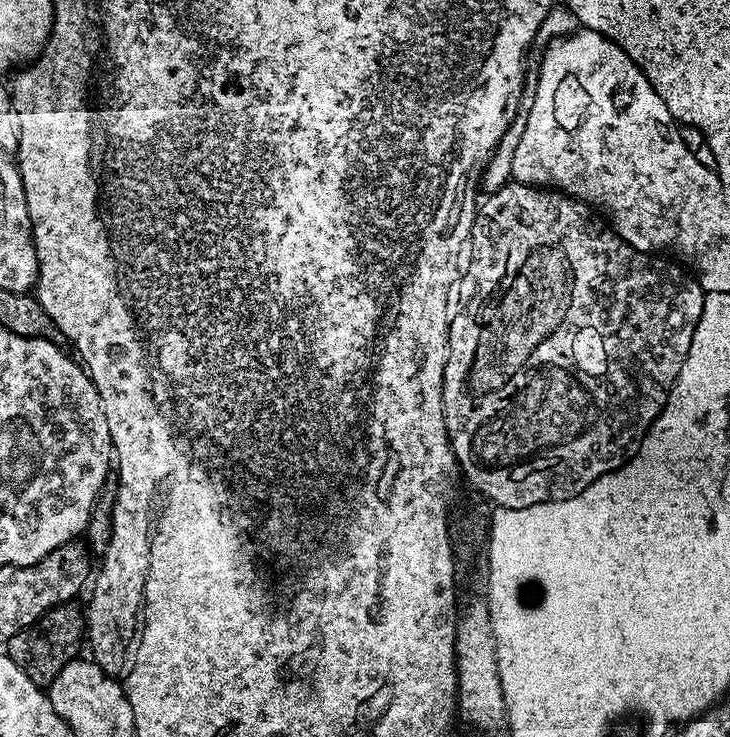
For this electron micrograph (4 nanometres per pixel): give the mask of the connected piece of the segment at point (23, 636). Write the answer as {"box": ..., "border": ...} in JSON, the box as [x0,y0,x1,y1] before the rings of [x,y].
{"box":[6,603,86,686],"border":[[[75,603],[58,604],[49,608],[39,620],[35,620],[23,632],[14,634],[6,646],[6,655],[26,673],[30,682],[51,686],[54,678],[72,660],[81,655],[80,643],[86,640],[86,612]]]}

